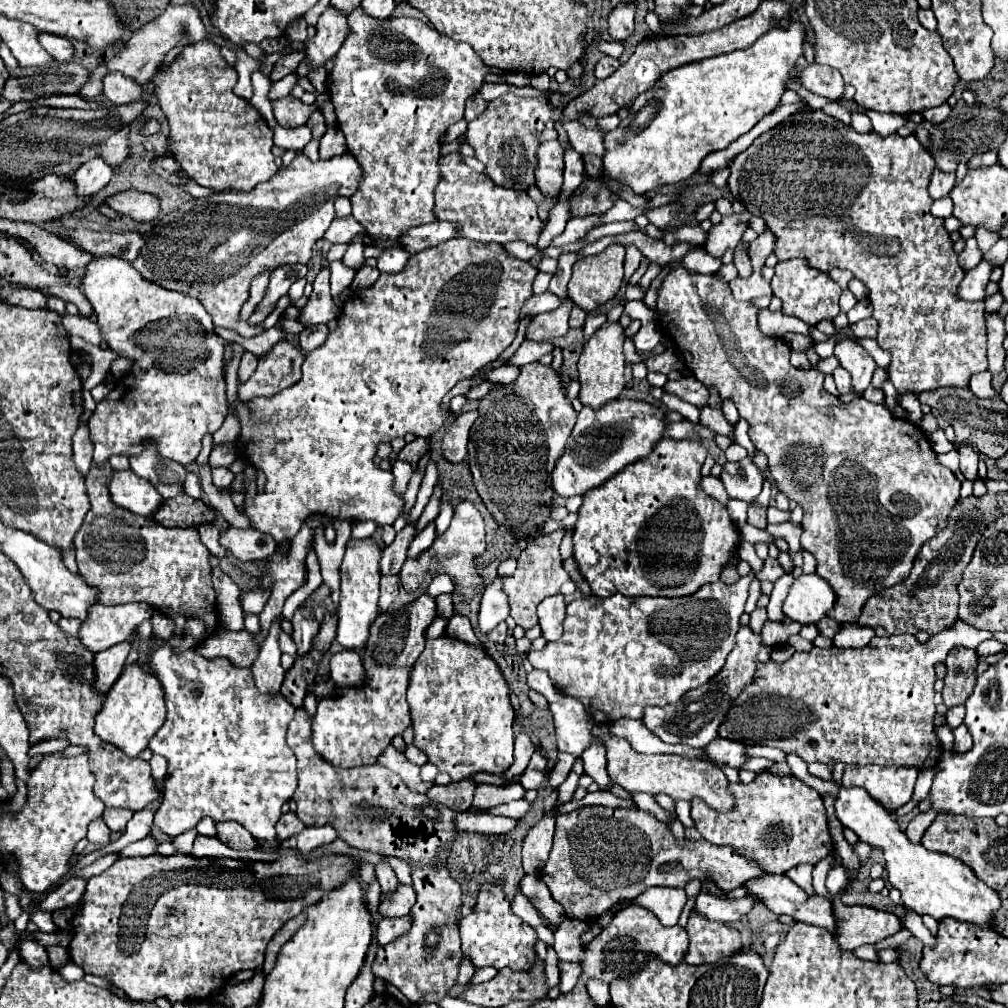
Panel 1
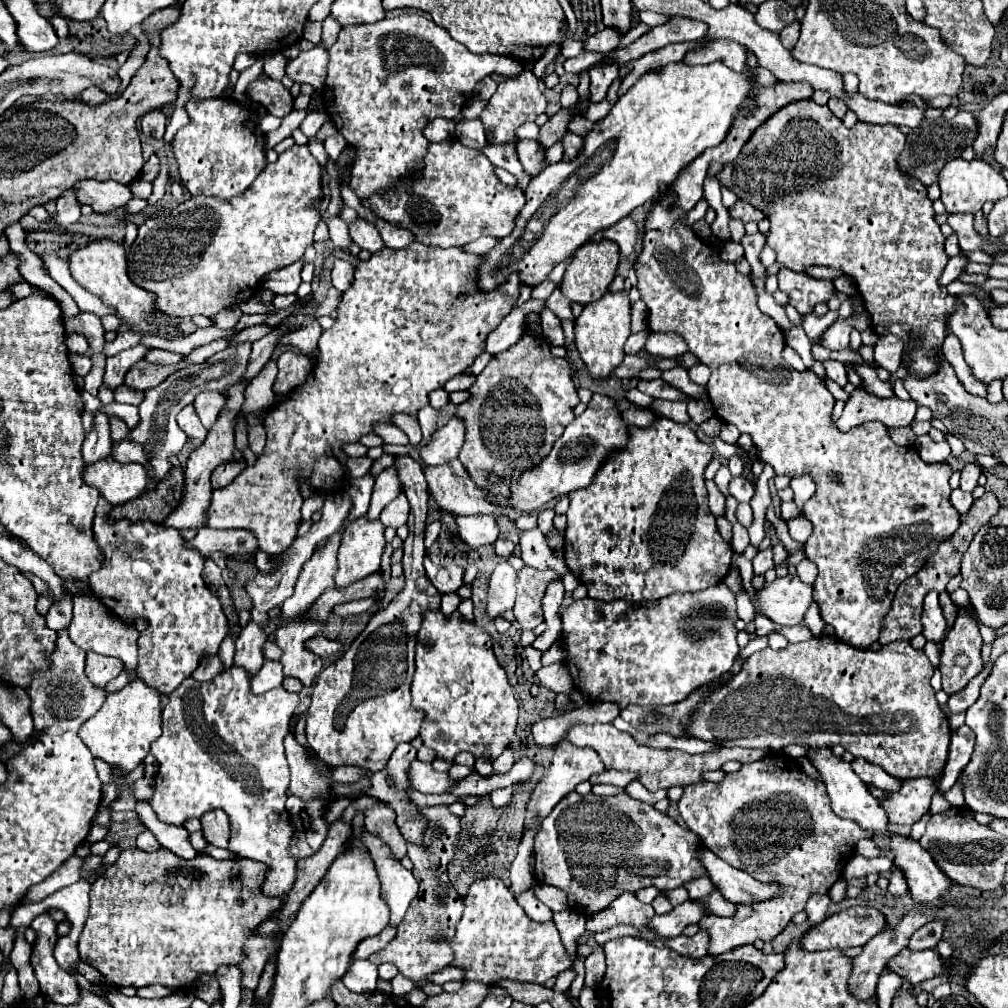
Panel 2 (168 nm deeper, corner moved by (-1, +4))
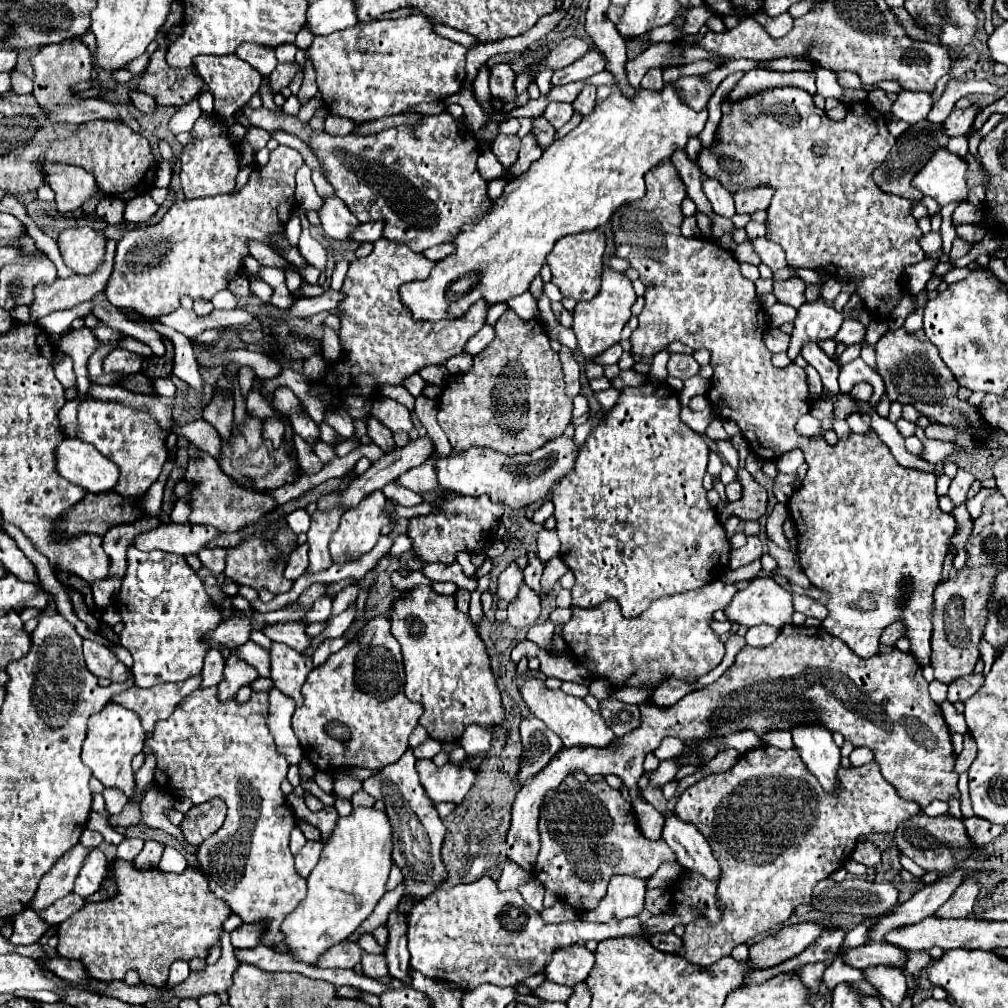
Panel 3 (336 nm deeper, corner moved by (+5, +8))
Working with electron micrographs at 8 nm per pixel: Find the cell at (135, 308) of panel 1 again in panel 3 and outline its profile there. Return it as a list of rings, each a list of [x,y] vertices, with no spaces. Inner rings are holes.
[[[88,226],[84,228],[64,228],[58,238],[58,246],[66,266],[74,274],[88,276],[104,262],[106,236]]]

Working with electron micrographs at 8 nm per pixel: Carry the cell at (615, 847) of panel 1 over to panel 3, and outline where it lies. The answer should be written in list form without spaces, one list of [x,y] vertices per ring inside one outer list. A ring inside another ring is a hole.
[[[568,776],[564,784],[546,794],[540,808],[540,852],[534,876],[576,910],[594,910],[606,894],[612,874],[648,880],[666,862],[676,862],[672,848],[662,838],[648,840],[638,826],[632,804],[606,782],[582,784]]]

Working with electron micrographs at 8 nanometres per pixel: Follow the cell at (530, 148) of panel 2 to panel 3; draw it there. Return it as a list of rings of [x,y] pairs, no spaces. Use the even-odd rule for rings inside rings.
[[[500,134],[494,144],[492,144],[492,152],[496,154],[496,158],[502,162],[502,166],[510,168],[516,160],[518,160],[518,152],[520,152],[520,138],[514,136],[504,136]]]

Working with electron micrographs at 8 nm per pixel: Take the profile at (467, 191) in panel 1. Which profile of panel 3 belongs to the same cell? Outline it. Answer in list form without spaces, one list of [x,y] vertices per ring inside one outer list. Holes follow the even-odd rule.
[[[244,106],[242,112],[248,116],[250,124],[268,132],[286,130],[296,134],[300,140],[308,140],[316,152],[316,158],[324,164],[326,180],[334,186],[336,196],[346,202],[350,212],[360,222],[384,222],[384,236],[410,246],[414,252],[424,252],[436,244],[452,242],[462,232],[464,224],[478,224],[494,206],[494,200],[488,196],[488,182],[480,176],[476,166],[480,144],[474,134],[448,112],[424,116],[418,128],[398,126],[374,136],[330,136],[326,132],[314,132],[308,124],[300,124],[296,116],[274,114],[266,108],[252,110],[250,106]]]

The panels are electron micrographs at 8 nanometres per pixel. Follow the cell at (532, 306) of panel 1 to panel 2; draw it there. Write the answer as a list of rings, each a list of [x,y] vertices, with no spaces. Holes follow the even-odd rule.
[[[528,300],[526,304],[514,308],[502,322],[500,326],[496,326],[494,334],[488,336],[486,340],[486,352],[490,354],[498,354],[508,350],[510,346],[514,346],[518,342],[518,338],[522,336],[524,328],[526,328],[526,314],[528,312],[542,312],[544,302],[540,300]]]

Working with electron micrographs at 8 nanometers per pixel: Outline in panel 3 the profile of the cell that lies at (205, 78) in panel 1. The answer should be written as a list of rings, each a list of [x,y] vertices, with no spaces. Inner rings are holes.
[[[200,114],[190,134],[192,142],[188,142],[180,154],[180,182],[186,198],[206,198],[232,192],[240,170],[240,144],[230,140],[226,122],[214,114]]]

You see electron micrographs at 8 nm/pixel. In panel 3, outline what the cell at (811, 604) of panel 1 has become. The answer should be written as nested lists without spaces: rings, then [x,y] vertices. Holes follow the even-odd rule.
[[[770,576],[750,580],[744,590],[736,592],[726,608],[728,620],[744,626],[770,624],[774,628],[784,628],[784,624],[792,624],[792,614],[792,592]]]

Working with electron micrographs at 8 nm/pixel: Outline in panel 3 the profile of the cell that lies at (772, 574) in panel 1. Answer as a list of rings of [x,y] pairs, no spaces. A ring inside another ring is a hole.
[[[750,536],[746,546],[730,552],[730,568],[736,570],[736,568],[746,566],[746,564],[750,564],[750,562],[754,562],[758,558],[762,558],[762,542],[760,542],[760,538]]]

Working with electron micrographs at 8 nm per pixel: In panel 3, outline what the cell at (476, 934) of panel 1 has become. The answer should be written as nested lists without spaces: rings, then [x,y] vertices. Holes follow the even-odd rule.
[[[490,876],[472,884],[440,888],[432,896],[420,900],[408,918],[408,950],[410,966],[428,978],[454,982],[460,988],[476,988],[484,982],[498,986],[516,986],[522,980],[542,972],[556,948],[576,942],[602,942],[614,936],[648,938],[640,920],[608,920],[608,922],[562,922],[548,924],[532,910],[518,890],[498,890]]]

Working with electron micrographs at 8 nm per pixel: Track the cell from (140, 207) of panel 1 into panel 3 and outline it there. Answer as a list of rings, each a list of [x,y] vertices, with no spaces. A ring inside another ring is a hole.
[[[46,164],[46,184],[56,192],[56,206],[60,212],[82,208],[84,202],[96,198],[104,200],[104,192],[96,188],[96,180],[90,172],[70,164]]]

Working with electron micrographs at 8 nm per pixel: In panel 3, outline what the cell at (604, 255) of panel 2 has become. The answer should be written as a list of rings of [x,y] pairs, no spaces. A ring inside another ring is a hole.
[[[584,232],[580,236],[564,236],[564,240],[556,242],[554,250],[548,254],[548,266],[552,270],[552,282],[560,288],[564,298],[576,296],[574,300],[580,302],[580,300],[592,300],[600,292],[604,252],[606,252],[606,238],[602,232]]]

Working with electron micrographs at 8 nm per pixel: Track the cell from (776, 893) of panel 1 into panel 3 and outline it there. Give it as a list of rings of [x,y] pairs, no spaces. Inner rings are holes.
[[[668,816],[662,836],[666,844],[676,852],[680,866],[702,874],[712,882],[720,880],[720,864],[714,858],[710,844],[692,824],[682,822],[676,816]]]

